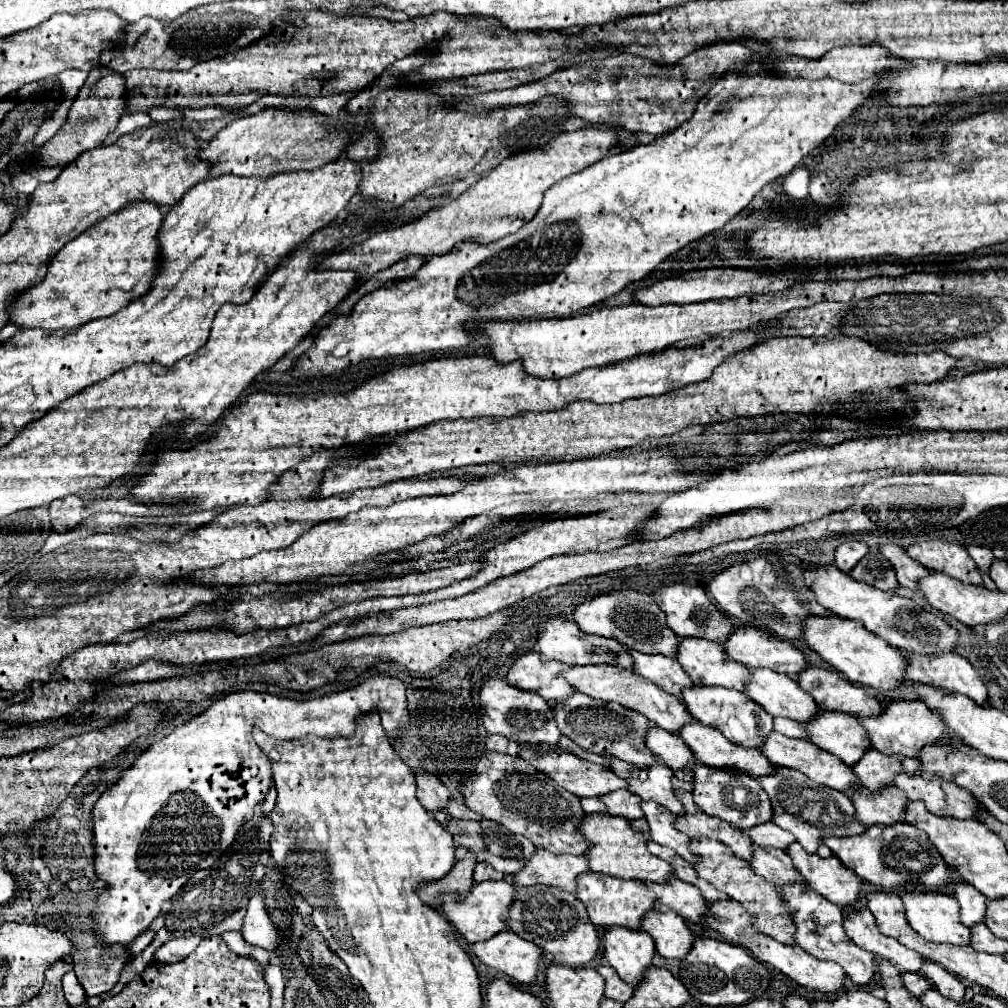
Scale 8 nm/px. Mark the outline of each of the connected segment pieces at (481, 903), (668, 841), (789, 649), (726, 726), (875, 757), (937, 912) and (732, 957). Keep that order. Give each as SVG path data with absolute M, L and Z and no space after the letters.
M484 881L484 883L476 883L472 887L472 893L468 893L468 897L464 901L456 901L452 895L442 895L442 913L444 917L462 933L462 937L468 943L476 943L476 941L486 941L492 935L506 931L506 917L508 917L508 909L512 905L512 899L516 899L516 887L512 885L512 881Z
M644 801L642 803L642 811L646 813L646 819L650 823L650 833L652 833L652 841L674 849L682 859L686 859L688 863L696 863L700 861L692 851L690 851L690 839L688 835L680 833L674 827L676 815L670 813L668 809L664 809L662 805L654 803L654 801Z
M736 627L736 631L728 637L724 647L726 647L728 657L744 663L748 669L766 667L766 669L772 669L776 673L798 675L810 667L804 653L798 647L794 647L790 641L780 639L780 637L772 637L772 633L768 633L764 629L756 629L756 627Z
M692 687L684 689L684 703L692 717L702 725L718 729L728 741L742 747L762 747L764 737L772 731L772 717L748 695L726 687Z
M870 749L864 753L864 757L852 769L860 777L860 781L864 783L866 789L880 791L882 787L892 785L894 777L898 773L918 775L920 763L918 763L918 759L906 759L900 755L886 755L876 749Z
M906 893L902 895L906 907L906 919L914 931L918 931L926 941L932 943L950 943L950 945L968 945L970 929L960 921L960 905L956 897L942 893Z
M698 939L694 941L688 957L682 961L680 981L686 985L696 1001L708 1007L740 1007L752 999L762 997L768 991L770 971L744 947L716 939Z

